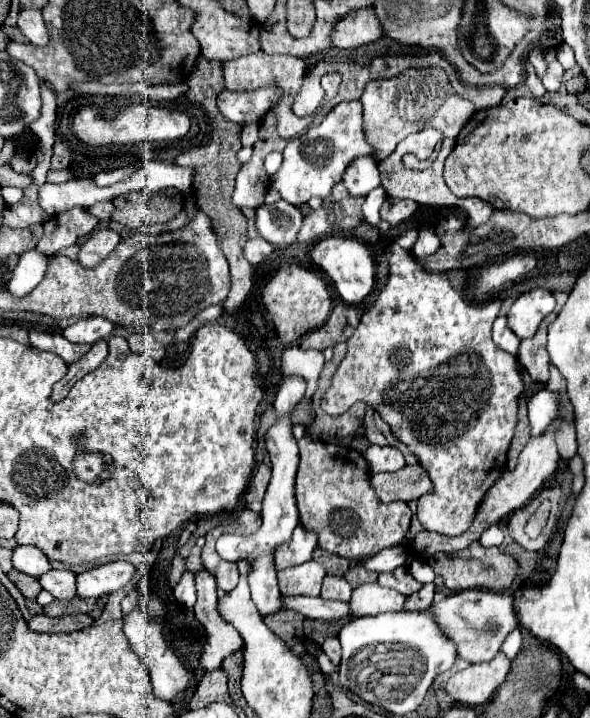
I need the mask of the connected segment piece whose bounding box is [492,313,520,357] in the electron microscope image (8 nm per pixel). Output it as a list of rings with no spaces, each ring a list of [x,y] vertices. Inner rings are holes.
[[[504,313],[498,315],[498,319],[494,321],[492,339],[494,339],[494,343],[496,343],[500,349],[504,349],[506,353],[510,353],[510,355],[514,355],[514,357],[518,355],[520,337],[516,337],[516,335],[508,329],[508,325],[506,325],[506,315],[504,315]]]

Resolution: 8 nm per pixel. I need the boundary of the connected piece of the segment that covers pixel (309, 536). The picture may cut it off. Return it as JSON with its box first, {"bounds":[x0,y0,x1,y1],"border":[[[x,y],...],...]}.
{"bounds":[274,527,318,571],"border":[[[296,527],[292,539],[288,543],[276,547],[276,551],[274,551],[276,571],[296,567],[296,565],[302,565],[302,563],[310,561],[316,543],[318,543],[316,533],[310,533],[302,527]]]}

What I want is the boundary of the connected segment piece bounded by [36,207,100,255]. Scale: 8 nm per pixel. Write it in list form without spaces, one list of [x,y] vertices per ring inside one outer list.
[[[74,207],[70,211],[54,215],[52,219],[48,219],[42,225],[44,233],[36,245],[36,251],[44,253],[44,255],[58,253],[58,251],[74,245],[80,237],[88,235],[98,223],[100,223],[98,217],[90,215],[90,211],[86,207]]]

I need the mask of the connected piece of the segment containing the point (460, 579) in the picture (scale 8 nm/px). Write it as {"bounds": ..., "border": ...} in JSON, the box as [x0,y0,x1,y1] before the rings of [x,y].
{"bounds":[428,541,518,591],"border":[[[474,541],[470,547],[466,547],[462,551],[438,553],[436,557],[438,557],[438,561],[428,561],[428,563],[434,569],[434,573],[444,579],[444,585],[452,591],[464,591],[464,589],[472,589],[472,587],[486,587],[486,589],[492,589],[492,591],[506,591],[506,589],[510,589],[512,579],[514,579],[516,569],[518,569],[516,561],[510,555],[500,553],[500,549],[496,549],[496,547],[484,549],[480,545],[480,541]]]}

